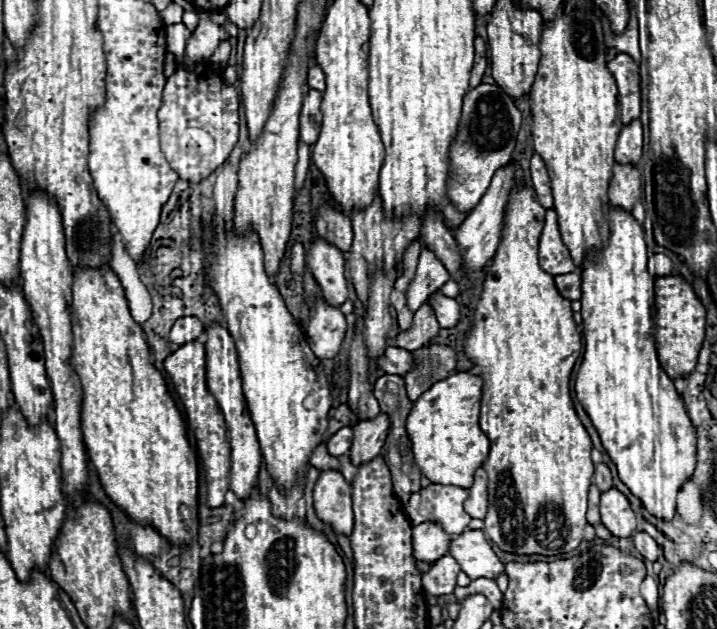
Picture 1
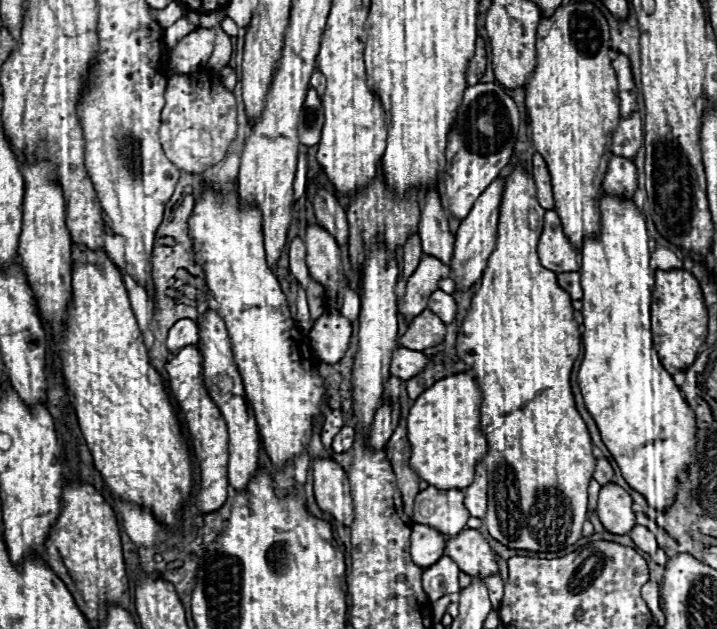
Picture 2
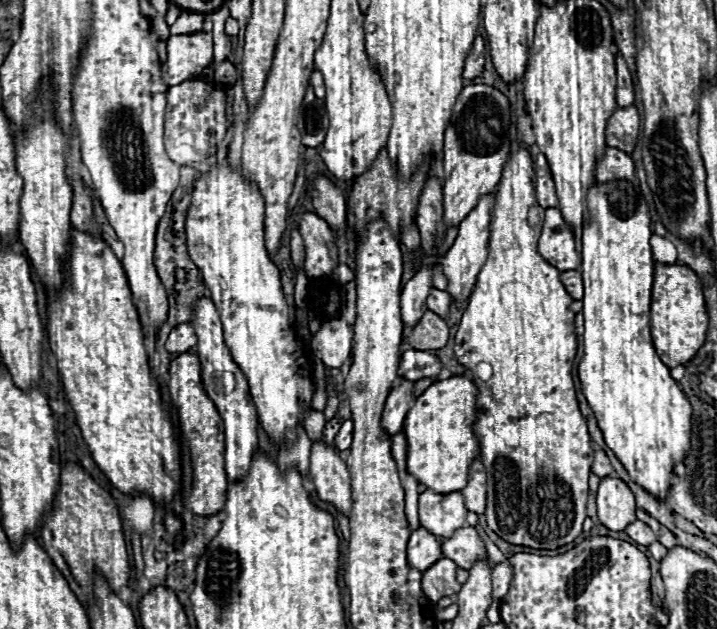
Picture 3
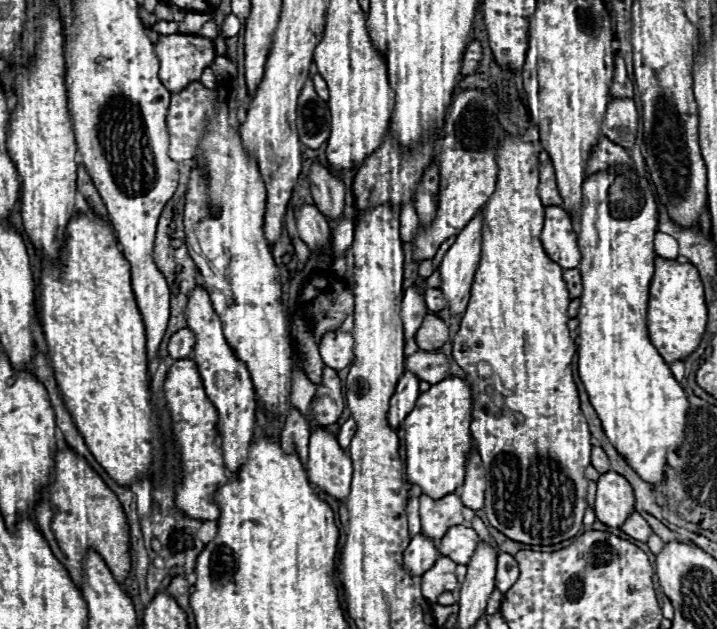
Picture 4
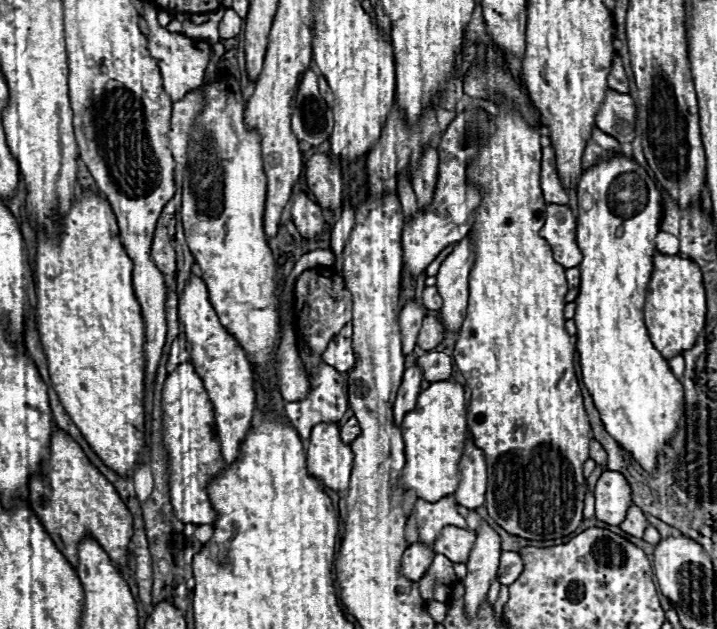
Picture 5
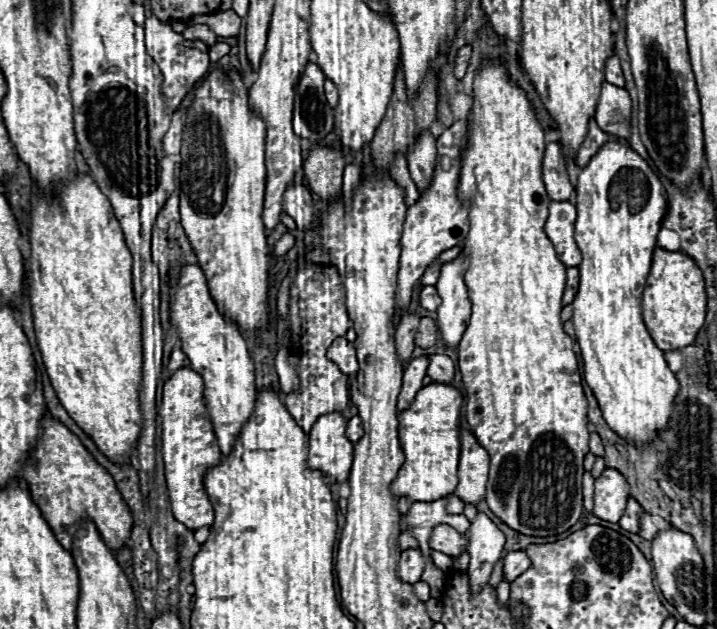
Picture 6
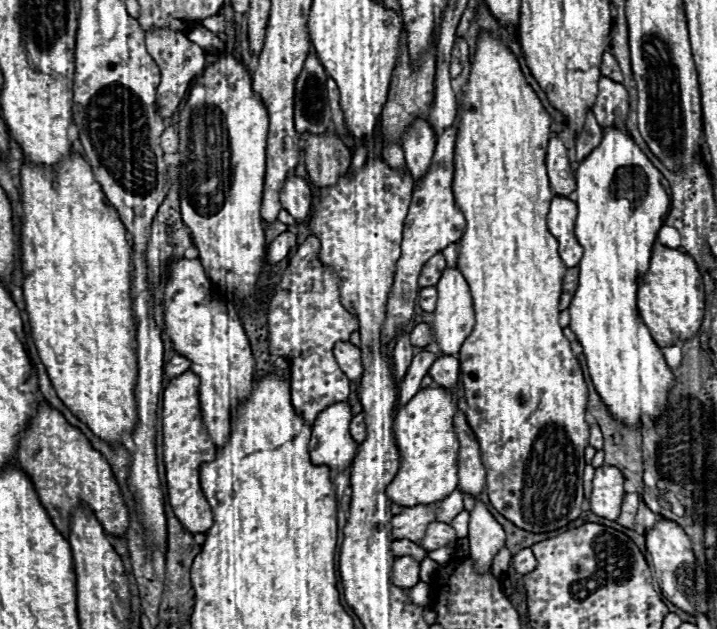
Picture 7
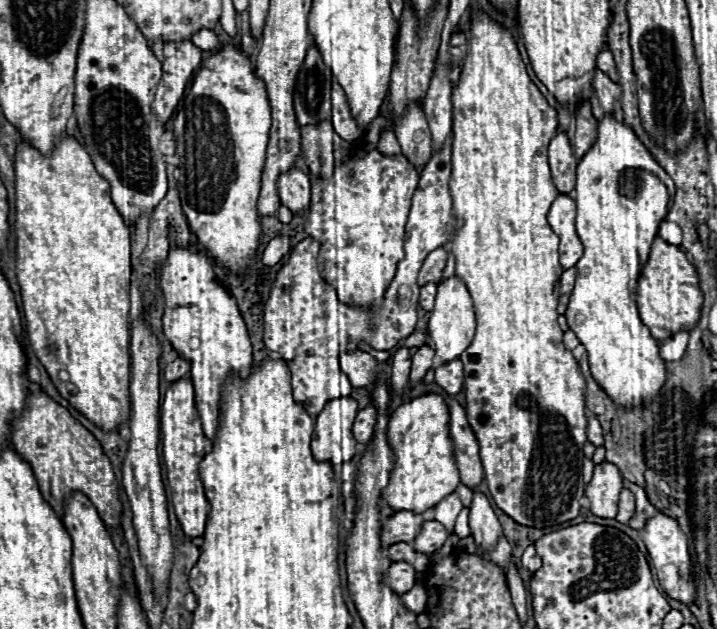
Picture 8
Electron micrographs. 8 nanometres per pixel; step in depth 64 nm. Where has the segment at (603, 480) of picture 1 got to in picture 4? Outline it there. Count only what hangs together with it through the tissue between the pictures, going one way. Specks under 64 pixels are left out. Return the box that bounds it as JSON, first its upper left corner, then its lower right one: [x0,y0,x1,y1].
[592,446,610,474]

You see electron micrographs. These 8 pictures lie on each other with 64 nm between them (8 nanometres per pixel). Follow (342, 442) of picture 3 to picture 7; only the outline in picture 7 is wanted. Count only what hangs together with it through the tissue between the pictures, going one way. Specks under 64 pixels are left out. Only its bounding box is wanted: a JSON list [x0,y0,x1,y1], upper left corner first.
[350,412,366,444]

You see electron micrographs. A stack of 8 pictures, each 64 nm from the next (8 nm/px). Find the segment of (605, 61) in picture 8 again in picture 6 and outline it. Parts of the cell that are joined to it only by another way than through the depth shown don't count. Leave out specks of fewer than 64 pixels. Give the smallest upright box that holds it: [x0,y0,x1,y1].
[604,56,624,86]

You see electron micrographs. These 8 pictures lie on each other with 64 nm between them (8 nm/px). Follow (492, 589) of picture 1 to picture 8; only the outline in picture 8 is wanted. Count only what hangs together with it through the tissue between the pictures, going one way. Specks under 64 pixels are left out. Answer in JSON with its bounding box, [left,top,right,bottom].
[522,546,542,572]

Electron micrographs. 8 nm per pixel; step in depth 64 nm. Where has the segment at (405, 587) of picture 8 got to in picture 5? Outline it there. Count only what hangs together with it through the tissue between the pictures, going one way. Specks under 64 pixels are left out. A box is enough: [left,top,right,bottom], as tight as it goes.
[402,542,434,582]

